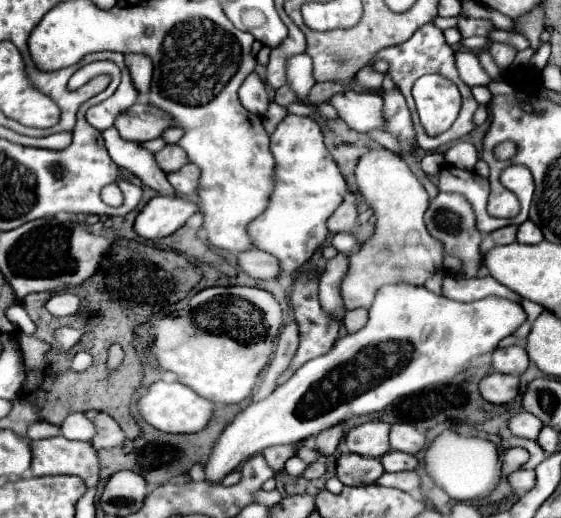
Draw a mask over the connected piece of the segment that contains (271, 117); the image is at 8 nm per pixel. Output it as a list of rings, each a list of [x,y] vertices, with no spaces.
[[[271,102],[271,104],[269,104],[269,110],[267,110],[265,118],[263,118],[263,126],[265,126],[267,134],[273,134],[273,132],[275,132],[275,126],[283,120],[283,116],[287,116],[287,110],[285,110],[283,106]]]

